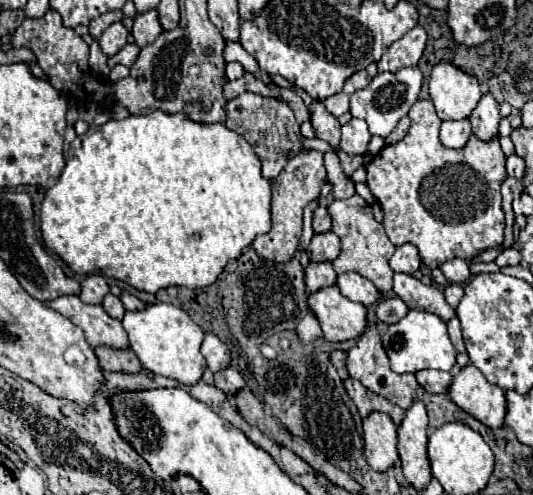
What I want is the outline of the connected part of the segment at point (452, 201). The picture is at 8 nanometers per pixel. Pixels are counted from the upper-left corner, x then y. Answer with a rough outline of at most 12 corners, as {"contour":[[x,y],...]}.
{"contour":[[417,101],[367,169],[385,233],[435,269],[503,243],[497,139]]}

